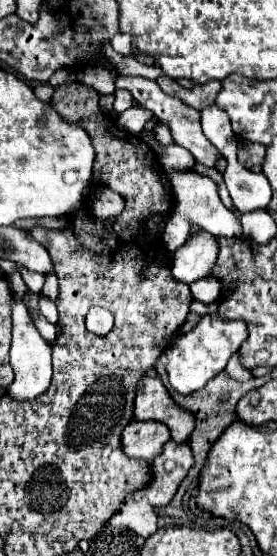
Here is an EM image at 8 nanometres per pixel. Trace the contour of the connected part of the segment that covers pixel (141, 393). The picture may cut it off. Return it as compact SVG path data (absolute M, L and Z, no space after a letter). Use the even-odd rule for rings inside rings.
M155 376L141 378L135 396L135 420L165 422L175 442L187 442L195 430L193 412L181 408L167 392L163 382Z

